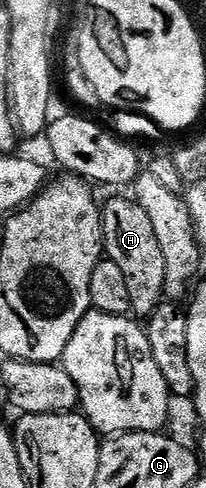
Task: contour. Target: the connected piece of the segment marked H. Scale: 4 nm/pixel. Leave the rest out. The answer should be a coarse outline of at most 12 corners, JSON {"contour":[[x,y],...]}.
{"contour":[[102,206],[105,255],[118,264],[131,311],[165,297],[164,254],[146,210]]}

